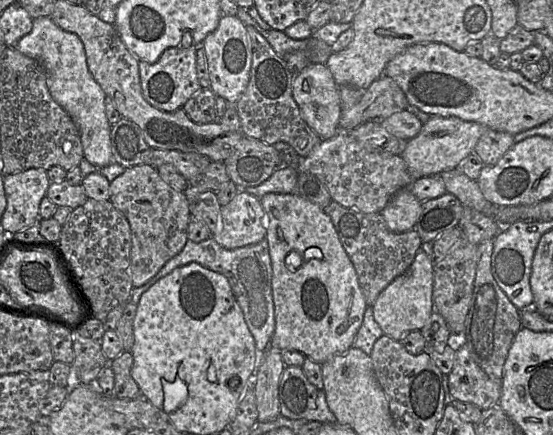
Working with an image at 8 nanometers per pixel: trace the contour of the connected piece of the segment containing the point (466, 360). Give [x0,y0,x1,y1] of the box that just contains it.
[447,343,502,410]

